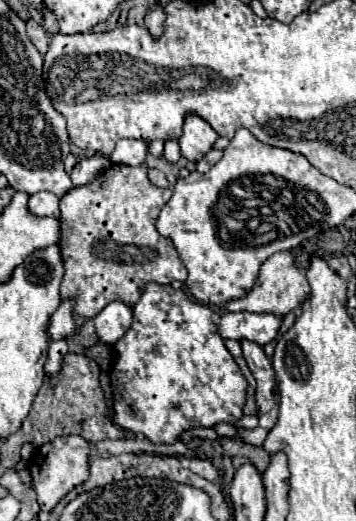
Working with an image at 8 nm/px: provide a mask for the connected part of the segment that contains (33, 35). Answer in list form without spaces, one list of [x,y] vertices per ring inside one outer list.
[[[28,20],[28,22],[26,22],[26,30],[28,30],[28,36],[30,36],[32,44],[38,48],[38,52],[46,54],[46,52],[48,52],[48,38],[46,38],[46,30],[44,30],[36,20]]]

